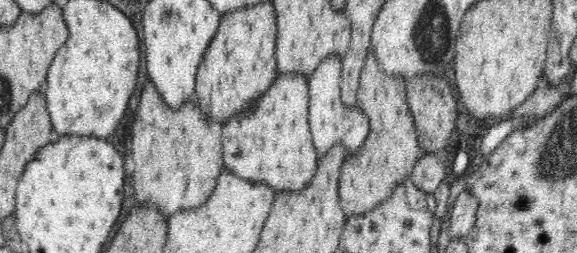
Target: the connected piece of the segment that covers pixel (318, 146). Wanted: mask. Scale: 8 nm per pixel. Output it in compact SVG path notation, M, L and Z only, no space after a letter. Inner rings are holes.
M329 54L323 62L319 62L319 66L315 68L315 72L311 74L311 79L308 81L310 94L308 121L318 159L323 158L337 144L344 147L347 155L349 152L357 152L370 132L368 118L364 116L363 111L356 104L353 106L343 104L340 85L341 71L341 58L338 58L336 54Z

